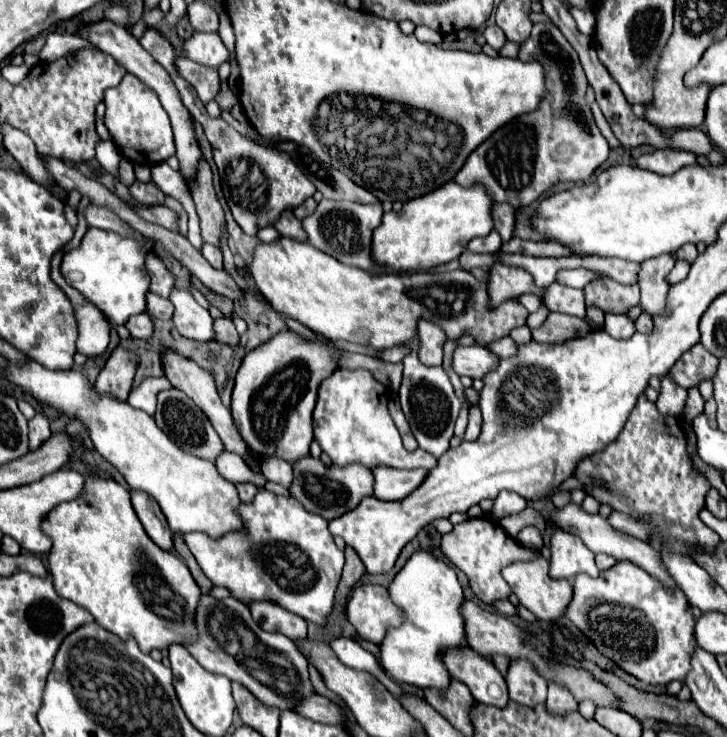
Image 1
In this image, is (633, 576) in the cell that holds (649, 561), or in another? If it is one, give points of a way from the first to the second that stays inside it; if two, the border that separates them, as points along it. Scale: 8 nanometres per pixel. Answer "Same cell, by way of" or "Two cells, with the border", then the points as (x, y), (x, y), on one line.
Two cells, with the border (617, 562), (634, 563), (634, 565), (641, 567), (653, 578), (660, 581), (662, 585), (675, 592)

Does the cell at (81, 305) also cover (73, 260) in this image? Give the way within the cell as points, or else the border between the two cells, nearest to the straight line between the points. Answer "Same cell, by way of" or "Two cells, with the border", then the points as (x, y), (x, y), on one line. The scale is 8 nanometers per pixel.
Two cells, with the border (65, 252), (60, 267), (62, 277), (68, 285), (77, 289), (93, 306), (96, 306), (97, 310), (104, 314), (105, 320), (108, 320), (113, 328)

